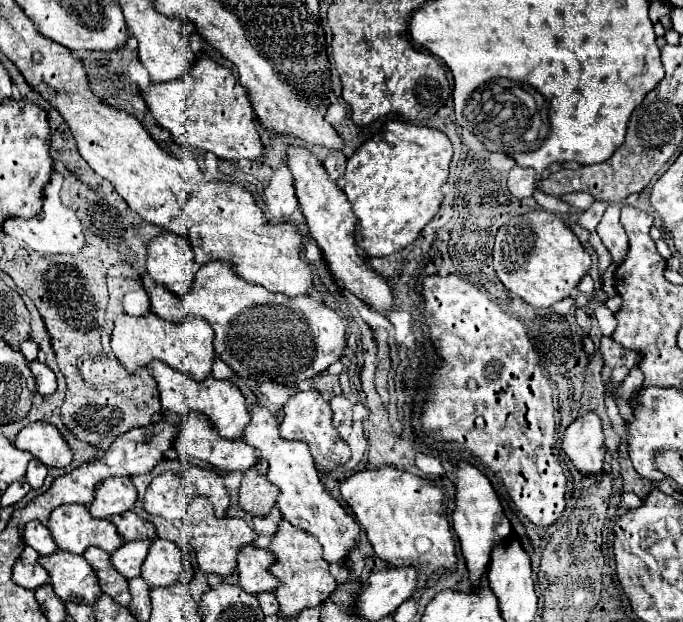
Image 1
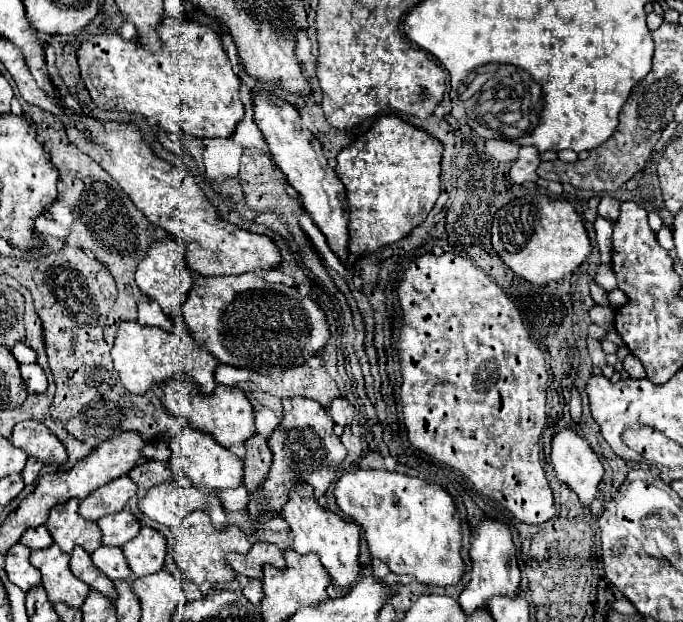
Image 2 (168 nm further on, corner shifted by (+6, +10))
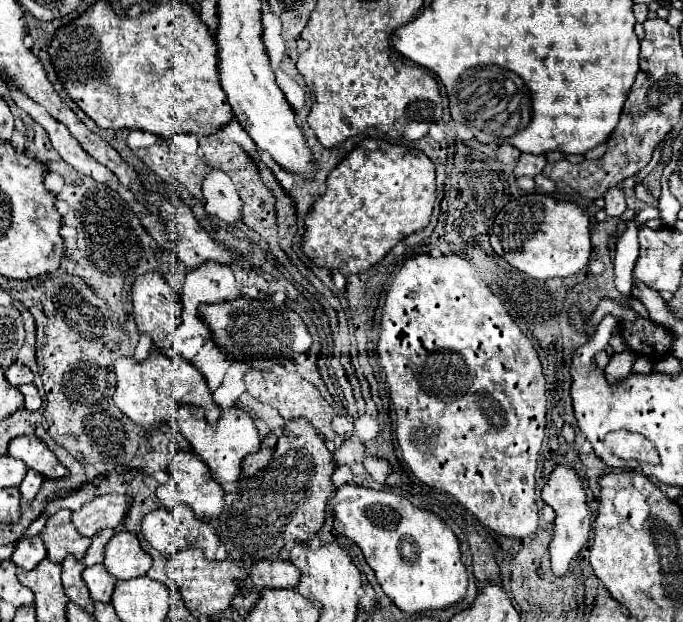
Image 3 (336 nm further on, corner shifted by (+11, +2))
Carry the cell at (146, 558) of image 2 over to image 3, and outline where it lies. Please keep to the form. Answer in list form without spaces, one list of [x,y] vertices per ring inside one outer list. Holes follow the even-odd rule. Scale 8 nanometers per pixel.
[[[119,530],[105,546],[105,568],[117,580],[145,576],[151,568],[151,556],[141,548],[139,538],[127,530]]]

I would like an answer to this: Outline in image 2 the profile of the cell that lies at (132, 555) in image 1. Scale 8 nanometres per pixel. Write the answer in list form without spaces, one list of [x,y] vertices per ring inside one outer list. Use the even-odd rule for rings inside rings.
[[[100,546],[92,552],[92,562],[110,580],[128,580],[132,576],[130,568],[126,566],[126,558],[122,558],[120,548]]]

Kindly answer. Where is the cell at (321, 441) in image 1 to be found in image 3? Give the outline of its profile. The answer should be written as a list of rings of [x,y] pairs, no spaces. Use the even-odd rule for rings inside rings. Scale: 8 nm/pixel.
[[[293,418],[293,422],[285,422],[283,436],[277,440],[275,452],[271,462],[265,470],[257,472],[253,478],[239,480],[235,492],[225,494],[225,508],[217,522],[217,534],[227,546],[227,554],[233,560],[261,560],[261,558],[275,558],[285,542],[309,542],[313,534],[317,534],[325,520],[327,500],[333,494],[331,476],[335,472],[333,452],[327,450],[325,440],[305,418]]]

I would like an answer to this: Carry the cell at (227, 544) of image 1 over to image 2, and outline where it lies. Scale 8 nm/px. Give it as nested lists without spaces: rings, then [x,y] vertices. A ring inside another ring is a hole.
[[[188,514],[188,518],[184,518],[184,522],[180,526],[176,526],[174,530],[174,562],[178,564],[178,568],[182,570],[182,574],[194,582],[194,584],[202,584],[202,582],[210,582],[210,584],[226,584],[232,582],[236,578],[234,570],[226,564],[226,554],[228,552],[238,552],[238,554],[246,554],[250,550],[250,542],[246,540],[244,532],[238,526],[226,526],[224,532],[216,532],[214,526],[210,524],[210,518],[206,518],[206,514]]]

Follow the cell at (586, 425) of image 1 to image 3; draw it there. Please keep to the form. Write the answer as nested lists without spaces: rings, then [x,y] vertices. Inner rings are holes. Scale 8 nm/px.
[[[555,466],[555,470],[551,472],[549,480],[543,486],[541,498],[545,504],[553,506],[557,518],[555,518],[555,536],[551,540],[551,566],[553,572],[557,576],[565,574],[571,566],[571,562],[575,560],[575,556],[579,554],[579,550],[585,546],[585,542],[589,540],[589,532],[591,532],[591,518],[593,518],[593,510],[589,508],[587,502],[587,490],[583,486],[583,478],[581,474],[571,468],[571,466]]]

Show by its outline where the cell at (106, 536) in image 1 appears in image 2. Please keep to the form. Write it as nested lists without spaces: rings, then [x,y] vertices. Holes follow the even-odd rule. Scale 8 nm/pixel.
[[[76,498],[68,500],[62,506],[56,506],[48,516],[46,528],[62,552],[70,554],[74,546],[82,546],[86,552],[92,554],[100,546],[102,532],[98,530],[96,522],[80,518],[76,510],[78,510]]]

